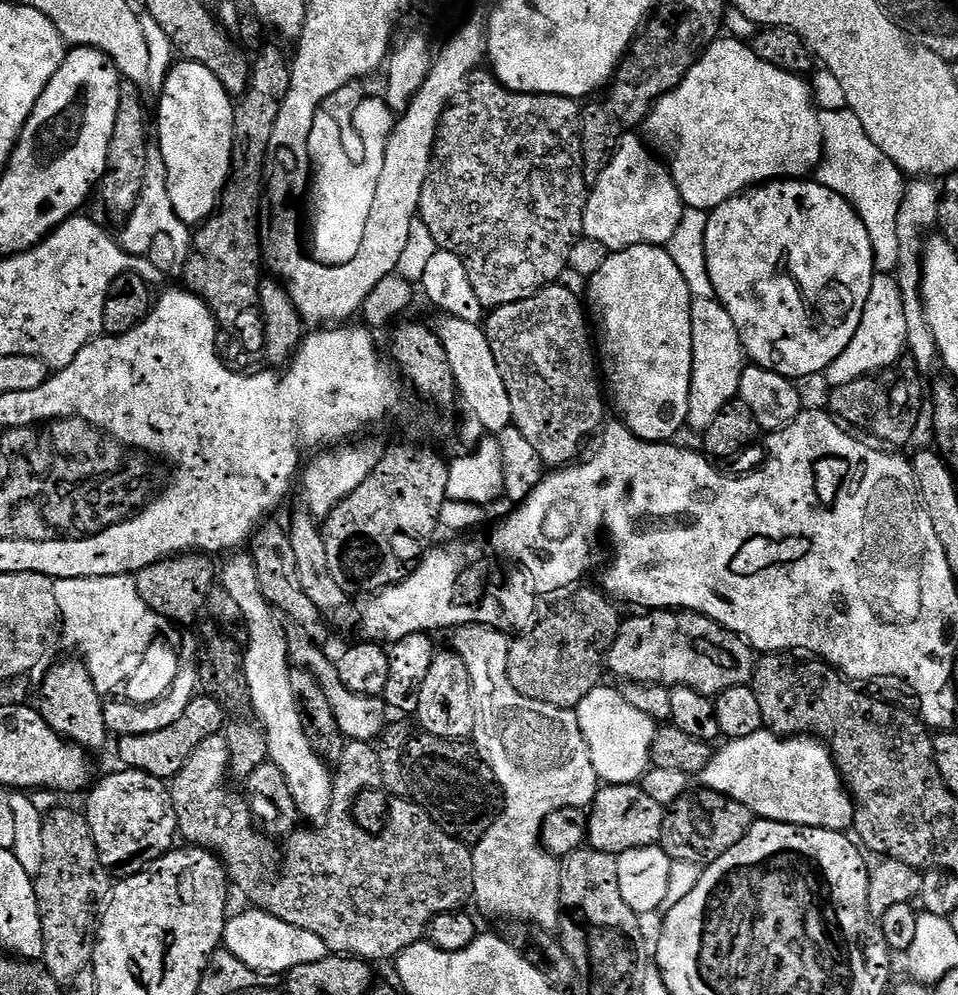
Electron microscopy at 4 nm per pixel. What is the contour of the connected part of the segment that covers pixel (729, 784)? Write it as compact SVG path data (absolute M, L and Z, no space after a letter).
M762 730L758 734L750 734L750 738L727 741L723 746L725 748L721 752L719 749L698 774L699 783L703 787L712 788L718 794L726 794L734 798L734 802L742 802L752 811L753 817L761 820L797 824L807 828L825 828L835 832L844 832L853 827L856 808L844 786L844 779L836 769L832 751L823 740L807 734L781 738Z

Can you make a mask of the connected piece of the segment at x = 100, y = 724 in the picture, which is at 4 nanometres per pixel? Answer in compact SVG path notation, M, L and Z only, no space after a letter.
M72 658L69 664L56 664L44 676L44 685L40 688L41 700L38 707L42 718L65 740L80 745L85 750L100 748L110 739L110 733L104 721L105 701L102 693L94 686L90 670L79 659Z

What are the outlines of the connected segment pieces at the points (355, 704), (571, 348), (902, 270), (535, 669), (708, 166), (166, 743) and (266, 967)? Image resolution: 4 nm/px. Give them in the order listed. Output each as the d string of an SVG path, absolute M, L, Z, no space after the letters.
M289 621L284 629L288 644L287 655L291 665L296 668L307 669L318 680L328 697L328 703L334 716L336 716L338 726L340 726L344 737L349 741L358 740L364 743L371 743L379 739L388 722L388 718L386 718L388 707L383 699L375 696L358 695L347 690L346 686L342 684L342 678L338 675L335 661L330 656L328 658L327 654L320 649L319 641L312 639L302 626L298 626L292 621Z
M560 282L549 284L522 302L491 309L486 316L490 348L510 396L512 424L534 446L544 465L552 470L573 463L581 455L579 452L584 440L590 439L592 435L593 439L605 423L604 400L600 397L602 376L598 371L598 356L590 335L590 320L581 297L579 300L570 289L562 285Z
M926 178L909 181L905 185L903 202L898 214L899 266L894 279L899 286L902 310L906 314L906 330L908 331L906 348L910 353L911 363L915 364L917 372L921 374L934 371L940 364L940 351L934 342L934 330L928 328L924 300L920 296L926 233L939 223L937 216L940 209L940 190L937 185L935 187L933 184L935 184L933 181Z
M577 587L557 612L550 613L541 624L533 623L509 643L508 673L518 694L574 710L582 698L601 687L600 679L606 676L608 652L620 632L622 615L599 587L584 587Z
M717 38L704 49L703 56L697 60L683 80L674 91L668 92L659 102L654 105L652 112L643 122L642 136L649 149L663 163L668 165L668 173L674 178L674 182L680 191L685 205L689 208L703 208L711 210L722 206L730 198L734 198L739 192L746 192L753 186L767 184L774 180L791 180L793 178L804 178L815 173L820 166L820 160L824 157L824 139L820 126L820 112L818 111L813 98L809 81L803 75L795 72L783 72L778 66L770 66L770 62L762 62L758 54L754 54L751 47L743 40L735 38Z
M198 694L190 702L190 706L186 706L186 710L182 710L178 722L166 726L163 730L154 730L150 734L119 737L121 765L124 768L145 772L159 780L171 782L180 773L182 766L186 766L190 754L194 754L194 750L198 746L202 746L202 742L206 742L206 738L221 735L225 724L224 707L214 698Z
M251 911L240 912L237 916L229 915L224 926L223 947L228 948L230 954L238 958L238 962L246 962L246 966L261 974L286 974L294 966L322 962L322 958L330 955L326 942L322 942L318 934L310 934L310 930L290 926L290 922L282 922L282 918L274 918L268 912Z

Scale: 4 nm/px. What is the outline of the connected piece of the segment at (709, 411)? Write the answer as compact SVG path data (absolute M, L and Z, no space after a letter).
M693 299L690 310L692 323L692 381L690 382L690 406L687 427L702 434L722 414L727 404L740 395L740 383L746 367L744 347L738 334L738 326L717 299Z

